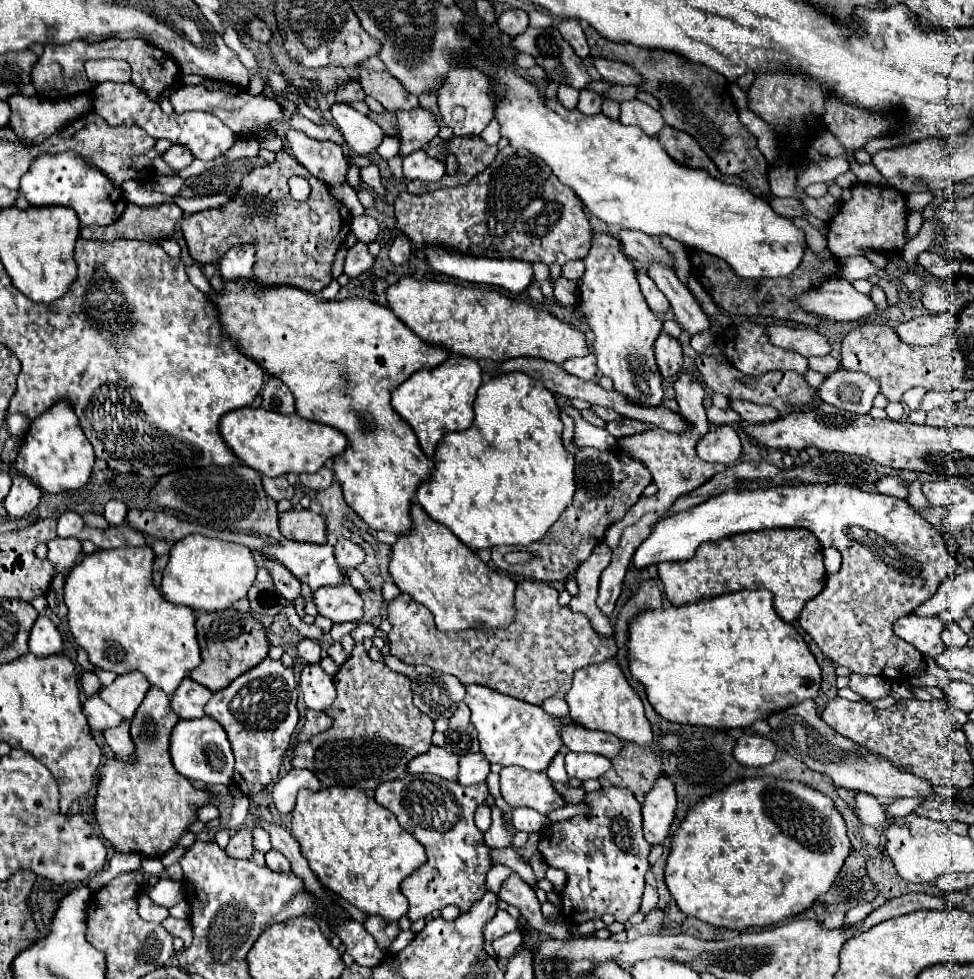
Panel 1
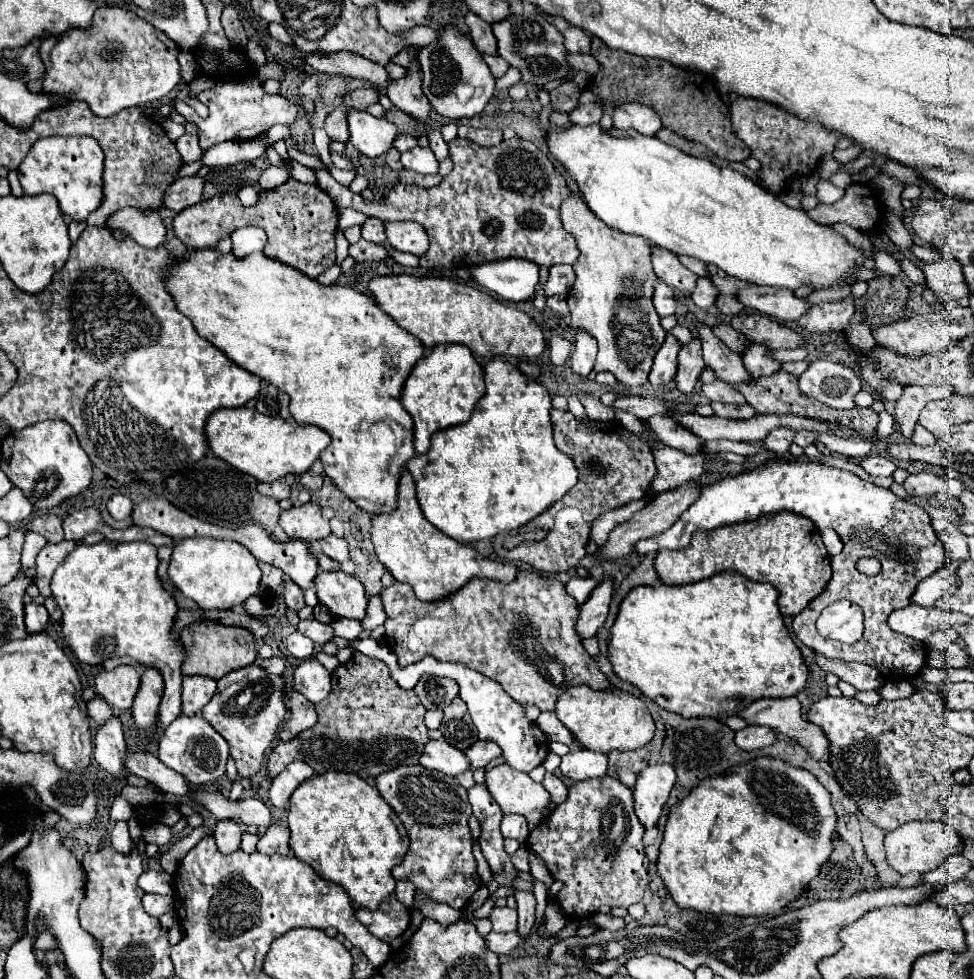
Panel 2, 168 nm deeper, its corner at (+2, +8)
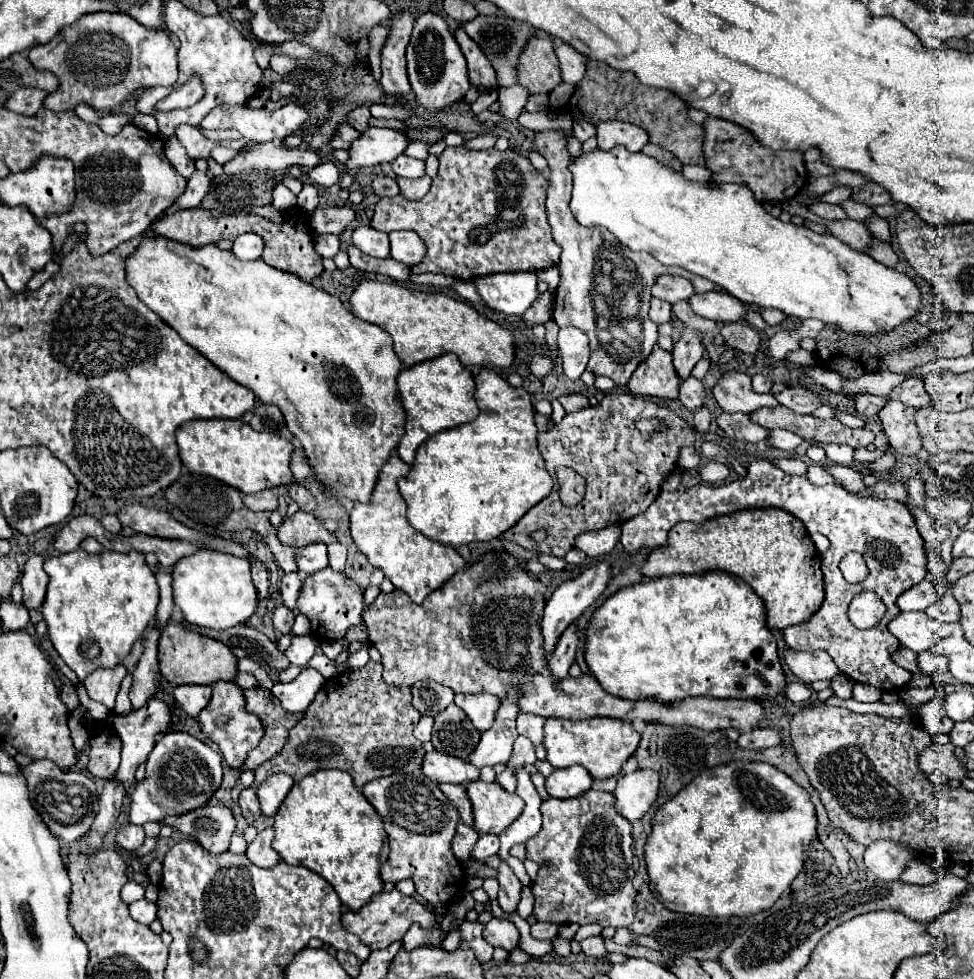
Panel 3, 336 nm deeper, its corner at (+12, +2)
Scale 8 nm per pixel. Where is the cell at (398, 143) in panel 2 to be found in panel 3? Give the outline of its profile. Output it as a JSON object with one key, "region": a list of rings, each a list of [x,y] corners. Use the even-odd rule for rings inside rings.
{"region":[[[412,142],[412,144],[408,146],[406,154],[412,156],[412,158],[418,158],[418,160],[426,160],[426,158],[430,156],[428,150],[430,150],[430,144],[424,144],[424,142]]]}

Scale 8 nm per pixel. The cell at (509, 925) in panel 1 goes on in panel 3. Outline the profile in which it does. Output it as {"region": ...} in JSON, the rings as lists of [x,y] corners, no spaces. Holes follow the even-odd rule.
{"region":[[[492,918],[486,928],[484,928],[484,938],[488,940],[488,944],[492,944],[494,948],[504,948],[508,952],[516,950],[520,944],[520,932],[518,928],[502,918]]]}

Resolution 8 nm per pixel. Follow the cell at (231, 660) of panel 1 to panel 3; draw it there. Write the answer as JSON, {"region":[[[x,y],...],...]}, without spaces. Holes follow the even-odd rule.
{"region":[[[174,616],[162,628],[162,636],[160,636],[160,644],[158,644],[158,664],[160,664],[160,674],[172,686],[214,684],[220,680],[234,680],[238,674],[236,656],[230,652],[228,646],[224,646],[222,642],[212,640],[208,636],[202,636],[194,630],[184,628],[184,624]]]}

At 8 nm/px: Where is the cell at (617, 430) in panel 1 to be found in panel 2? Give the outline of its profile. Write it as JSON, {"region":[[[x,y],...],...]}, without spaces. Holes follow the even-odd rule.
{"region":[[[656,414],[656,416],[646,420],[646,426],[658,436],[660,442],[664,442],[664,444],[668,444],[672,448],[680,448],[686,454],[698,454],[700,452],[700,438],[692,436],[688,430],[678,426],[668,416]]]}

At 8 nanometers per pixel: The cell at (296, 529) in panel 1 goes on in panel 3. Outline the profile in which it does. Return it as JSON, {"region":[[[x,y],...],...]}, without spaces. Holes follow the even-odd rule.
{"region":[[[296,512],[290,518],[284,518],[282,526],[278,528],[278,538],[282,544],[292,548],[304,548],[314,542],[332,544],[336,542],[336,536],[330,534],[324,524],[308,512]]]}

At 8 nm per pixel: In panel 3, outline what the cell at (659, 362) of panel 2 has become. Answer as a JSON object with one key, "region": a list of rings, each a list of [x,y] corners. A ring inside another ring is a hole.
{"region":[[[656,346],[652,354],[636,368],[626,388],[638,396],[654,396],[654,398],[678,398],[680,376],[672,364],[672,354]]]}

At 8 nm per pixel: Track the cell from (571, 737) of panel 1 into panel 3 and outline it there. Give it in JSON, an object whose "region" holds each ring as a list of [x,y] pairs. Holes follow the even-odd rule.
{"region":[[[520,712],[516,720],[516,728],[518,728],[518,734],[532,740],[532,744],[540,744],[544,740],[544,718],[540,716]]]}

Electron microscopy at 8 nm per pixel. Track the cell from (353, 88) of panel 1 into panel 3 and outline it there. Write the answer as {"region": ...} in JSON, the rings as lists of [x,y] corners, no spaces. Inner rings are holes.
{"region":[[[356,108],[354,112],[348,114],[348,124],[354,126],[358,132],[368,130],[368,120],[370,120],[370,110],[368,108]]]}

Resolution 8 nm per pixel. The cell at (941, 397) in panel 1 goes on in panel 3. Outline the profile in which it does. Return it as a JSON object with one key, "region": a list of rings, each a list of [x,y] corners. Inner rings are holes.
{"region":[[[890,400],[878,412],[878,418],[888,436],[890,446],[898,454],[904,454],[904,456],[914,456],[918,450],[923,448],[920,432],[914,422],[914,414],[916,414],[914,408],[902,402],[894,402],[894,400]]]}

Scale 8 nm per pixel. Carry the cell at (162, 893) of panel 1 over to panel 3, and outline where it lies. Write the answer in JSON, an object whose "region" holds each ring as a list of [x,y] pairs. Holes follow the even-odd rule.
{"region":[[[128,880],[128,882],[124,884],[124,888],[120,890],[120,898],[122,898],[126,904],[132,904],[132,902],[144,898],[144,886],[138,884],[138,882],[134,882],[134,880]]]}

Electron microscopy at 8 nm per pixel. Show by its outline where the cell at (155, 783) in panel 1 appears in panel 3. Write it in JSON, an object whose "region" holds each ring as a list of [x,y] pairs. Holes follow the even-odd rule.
{"region":[[[152,626],[144,632],[144,654],[138,660],[134,672],[132,672],[132,688],[130,688],[130,700],[132,708],[138,710],[146,706],[146,702],[156,694],[160,688],[160,672],[158,672],[158,638],[160,628]]]}

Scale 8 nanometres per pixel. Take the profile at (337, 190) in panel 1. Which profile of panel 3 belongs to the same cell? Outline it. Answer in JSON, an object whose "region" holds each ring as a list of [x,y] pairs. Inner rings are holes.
{"region":[[[448,146],[440,160],[438,176],[432,180],[432,188],[422,200],[406,200],[402,196],[378,200],[370,226],[390,234],[392,230],[414,230],[426,242],[426,258],[422,264],[412,266],[414,274],[434,272],[454,278],[486,276],[496,272],[520,272],[520,270],[544,270],[556,266],[560,260],[560,246],[554,242],[548,214],[544,208],[548,182],[544,174],[536,172],[524,154],[514,150],[468,150],[464,146]]]}

